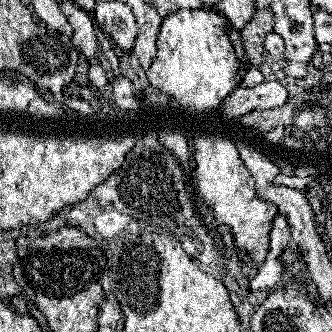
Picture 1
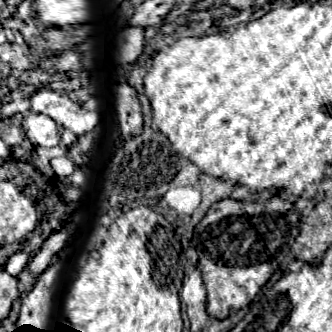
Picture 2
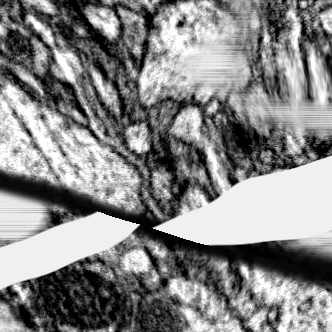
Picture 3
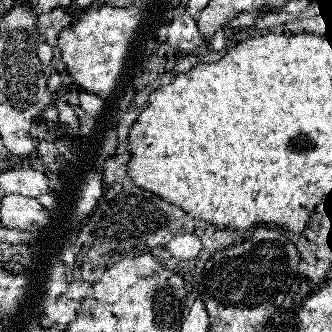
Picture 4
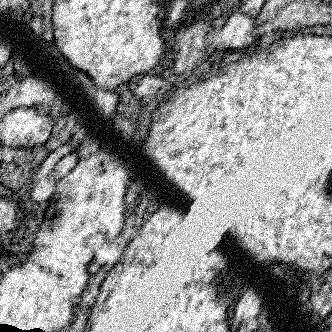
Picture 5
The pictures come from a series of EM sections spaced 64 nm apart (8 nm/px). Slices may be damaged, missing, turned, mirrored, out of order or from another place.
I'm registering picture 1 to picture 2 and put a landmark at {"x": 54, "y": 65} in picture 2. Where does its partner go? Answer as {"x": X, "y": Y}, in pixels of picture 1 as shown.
{"x": 304, "y": 116}

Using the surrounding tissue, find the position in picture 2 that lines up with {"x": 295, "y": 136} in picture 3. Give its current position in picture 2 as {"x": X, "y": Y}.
{"x": 44, "y": 47}

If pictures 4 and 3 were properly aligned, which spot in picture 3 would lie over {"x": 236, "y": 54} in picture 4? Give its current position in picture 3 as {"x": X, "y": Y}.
{"x": 23, "y": 91}

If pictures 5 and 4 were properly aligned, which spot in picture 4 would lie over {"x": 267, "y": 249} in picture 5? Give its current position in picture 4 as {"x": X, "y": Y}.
{"x": 246, "y": 209}

